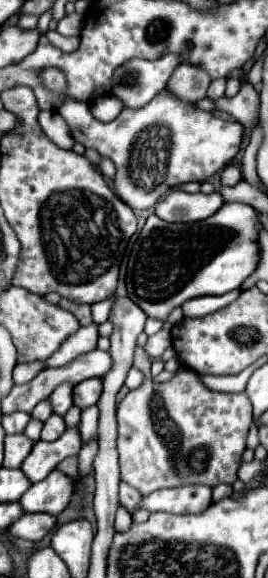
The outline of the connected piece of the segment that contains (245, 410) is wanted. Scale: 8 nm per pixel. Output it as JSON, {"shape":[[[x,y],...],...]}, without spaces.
{"shape":[[[178,371],[170,381],[166,383],[152,383],[152,381],[146,381],[142,387],[130,391],[118,405],[118,453],[120,453],[120,473],[122,473],[122,479],[136,487],[140,491],[140,495],[150,495],[152,491],[156,489],[162,489],[162,487],[178,487],[178,485],[188,485],[188,483],[202,483],[202,485],[208,485],[208,487],[214,487],[218,483],[228,483],[232,485],[236,481],[236,471],[240,467],[240,457],[246,449],[246,435],[248,435],[248,429],[252,425],[252,405],[248,403],[248,397],[244,393],[218,393],[218,391],[212,391],[208,389],[204,383],[200,383],[200,375],[196,375],[194,371]]]}

